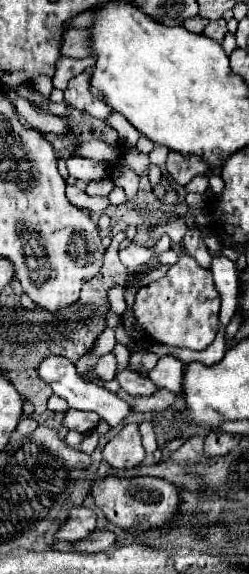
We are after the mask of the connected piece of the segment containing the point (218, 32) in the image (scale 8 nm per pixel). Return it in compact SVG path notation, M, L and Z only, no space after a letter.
M221 18L221 20L211 20L211 22L205 26L205 30L203 30L203 34L205 34L205 36L209 36L209 38L217 40L219 44L223 42L225 32L227 32L227 22L225 22L223 18Z

